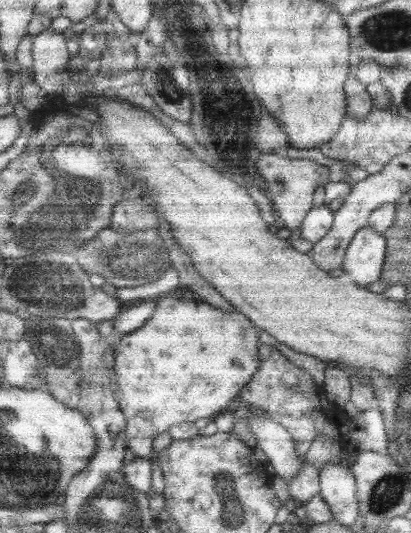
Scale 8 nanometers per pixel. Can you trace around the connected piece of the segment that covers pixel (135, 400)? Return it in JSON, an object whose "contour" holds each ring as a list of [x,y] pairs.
{"contour":[[[167,294],[157,300],[153,320],[149,320],[149,324],[145,324],[141,332],[123,336],[111,354],[115,354],[113,370],[121,390],[121,408],[125,408],[129,422],[129,426],[125,428],[127,446],[133,456],[151,460],[153,440],[157,434],[169,432],[169,428],[185,422],[197,422],[199,418],[213,420],[227,410],[227,404],[257,374],[259,336],[249,320],[239,312],[221,312],[205,302],[195,302],[193,296]]]}

